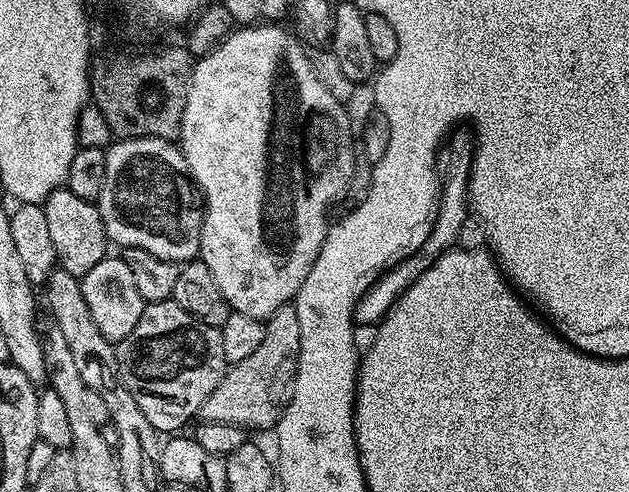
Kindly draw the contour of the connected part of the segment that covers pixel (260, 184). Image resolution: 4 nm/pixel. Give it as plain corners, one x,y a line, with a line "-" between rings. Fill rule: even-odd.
243,24
232,30
220,46
213,48
213,52
198,59
195,69
191,71
191,83
178,136
187,161
187,170
201,191
205,207
198,257
205,264
205,268
213,272
213,280
217,280
217,288
221,288
221,296
225,296
232,311
260,320
270,318
273,312
277,312
277,308
288,305
301,288
301,284
305,284
305,276
309,276
309,268
313,268
321,252
321,244
327,235
329,225
327,214
332,209
327,202
327,198
331,198
331,182
346,182
350,186
351,181
348,180
347,174
353,176
355,171
355,166
343,166
343,170
303,170
303,158
299,158
299,150
303,150
303,142
299,142
299,130
307,126
307,114
336,114
338,116
339,109
344,106
344,103
339,102
337,96
333,96
333,92
329,92
329,88
321,84
321,80
317,80
317,72
313,72
311,55
305,49
304,43
288,27
287,30
283,24

